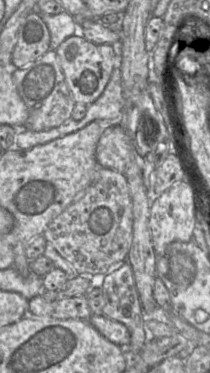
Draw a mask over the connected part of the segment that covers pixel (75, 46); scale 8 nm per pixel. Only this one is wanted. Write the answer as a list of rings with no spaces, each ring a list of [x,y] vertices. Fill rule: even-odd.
[[[81,34],[66,38],[55,49],[67,86],[76,103],[90,105],[103,93],[115,66],[119,66],[117,45],[94,44]]]

